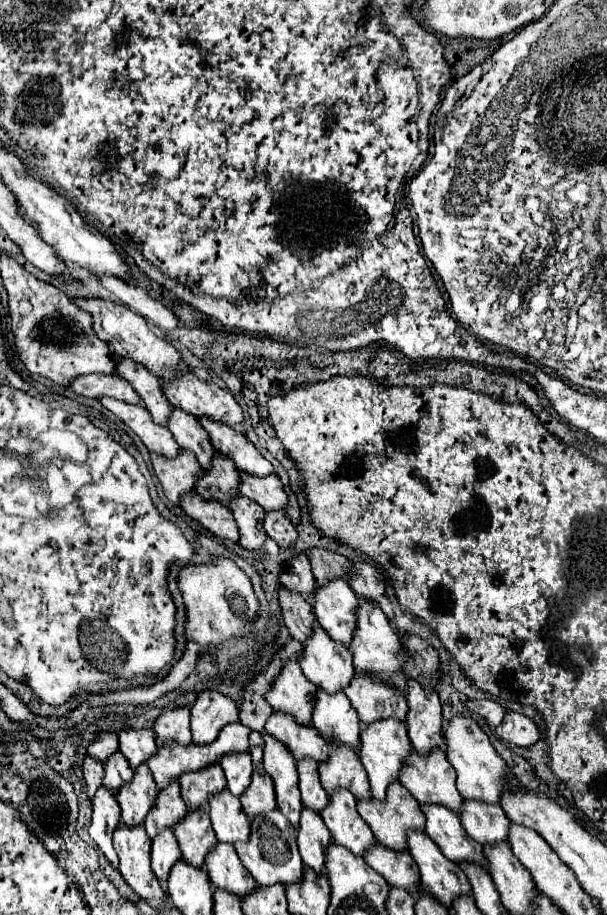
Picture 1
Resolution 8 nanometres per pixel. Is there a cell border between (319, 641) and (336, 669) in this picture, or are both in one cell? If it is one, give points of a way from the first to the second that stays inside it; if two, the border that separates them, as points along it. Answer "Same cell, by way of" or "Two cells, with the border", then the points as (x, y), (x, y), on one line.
Same cell, by way of (332, 661)

